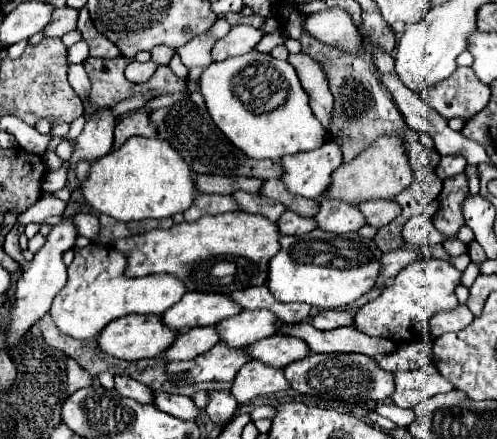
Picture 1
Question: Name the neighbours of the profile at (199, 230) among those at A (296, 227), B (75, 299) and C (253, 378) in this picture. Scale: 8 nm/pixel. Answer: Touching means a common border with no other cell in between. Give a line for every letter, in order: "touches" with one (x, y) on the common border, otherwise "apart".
A: touches (277, 229)
B: touches (147, 274)
C: apart

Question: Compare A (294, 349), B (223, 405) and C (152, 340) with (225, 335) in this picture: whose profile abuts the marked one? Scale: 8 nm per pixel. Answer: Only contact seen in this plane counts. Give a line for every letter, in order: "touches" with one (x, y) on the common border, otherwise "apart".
A: touches (258, 340)
B: apart
C: apart

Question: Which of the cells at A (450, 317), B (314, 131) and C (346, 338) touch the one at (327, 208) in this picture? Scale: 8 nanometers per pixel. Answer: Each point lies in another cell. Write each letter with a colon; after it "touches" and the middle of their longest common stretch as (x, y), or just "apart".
A: apart
B: apart
C: apart

